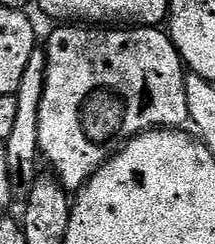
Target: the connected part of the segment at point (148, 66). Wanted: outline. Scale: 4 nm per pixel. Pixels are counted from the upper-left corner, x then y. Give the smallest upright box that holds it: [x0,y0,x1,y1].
[39,24,190,192]

